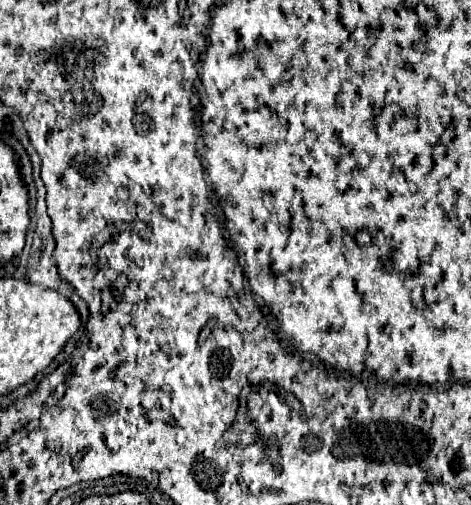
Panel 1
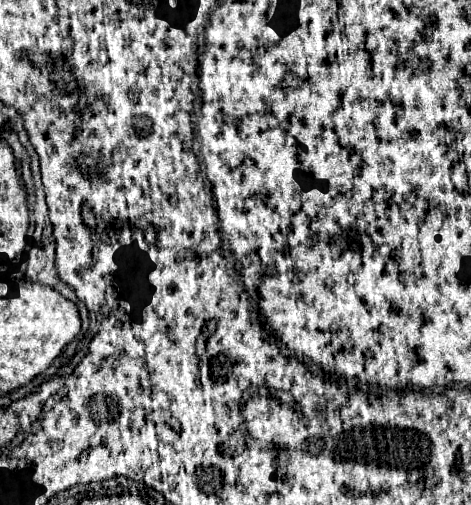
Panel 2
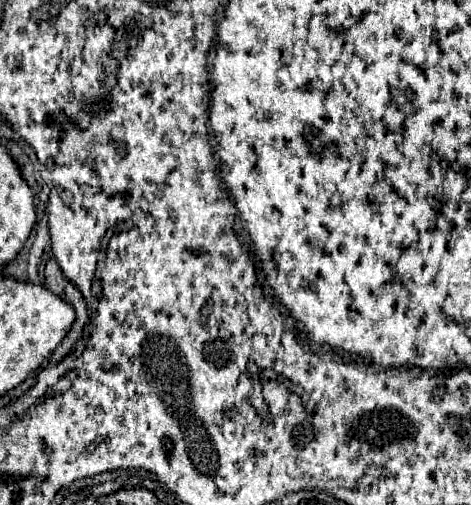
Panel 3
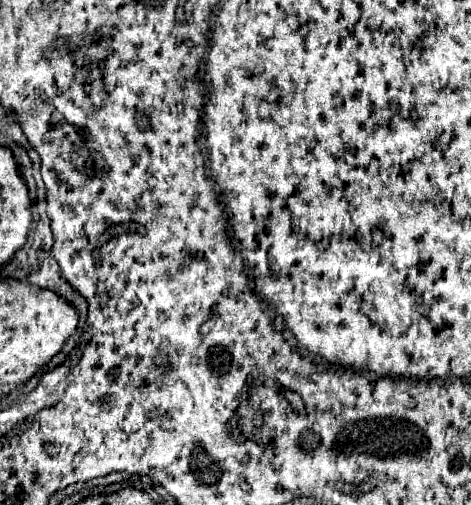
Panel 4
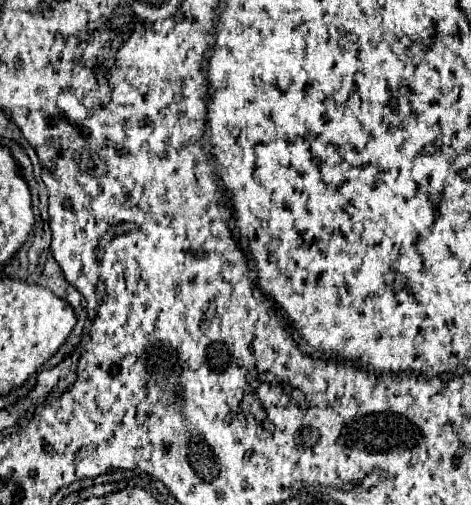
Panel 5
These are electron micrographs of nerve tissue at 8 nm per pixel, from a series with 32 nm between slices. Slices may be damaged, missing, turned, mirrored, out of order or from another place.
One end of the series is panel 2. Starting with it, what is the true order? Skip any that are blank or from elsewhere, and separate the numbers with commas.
2, 1, 4, 5, 3

